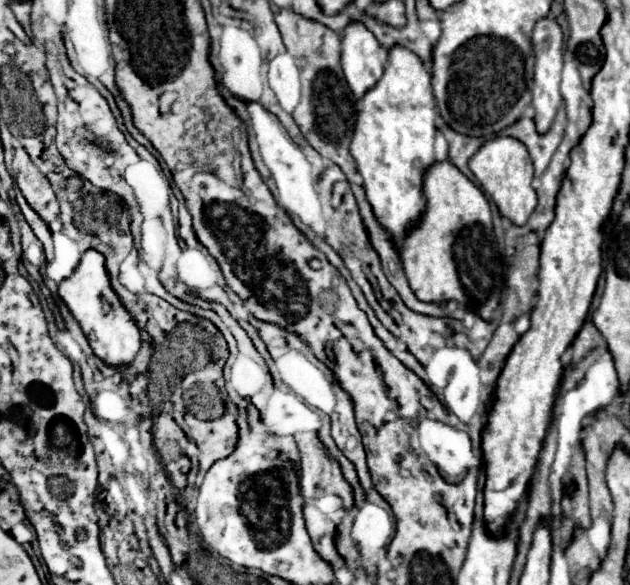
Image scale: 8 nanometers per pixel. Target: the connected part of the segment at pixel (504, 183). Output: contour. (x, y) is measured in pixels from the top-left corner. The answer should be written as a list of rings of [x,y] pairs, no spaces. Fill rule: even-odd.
[[[494,137],[488,139],[470,159],[470,171],[476,175],[480,187],[492,197],[492,201],[498,205],[500,215],[508,217],[516,225],[524,225],[530,213],[534,211],[538,197],[532,187],[534,179],[534,167],[532,159],[524,147],[524,143],[516,137]]]

